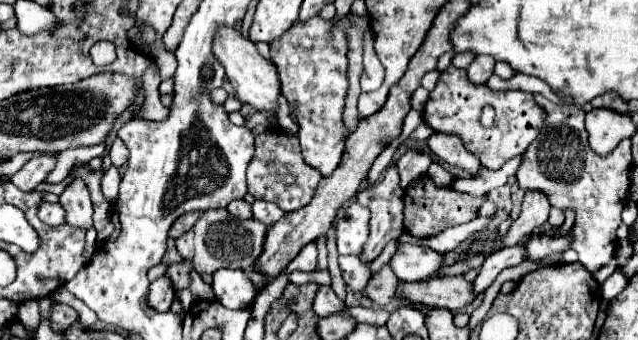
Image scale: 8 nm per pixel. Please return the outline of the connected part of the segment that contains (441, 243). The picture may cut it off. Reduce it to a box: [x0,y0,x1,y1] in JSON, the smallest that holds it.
[397,217,491,253]

